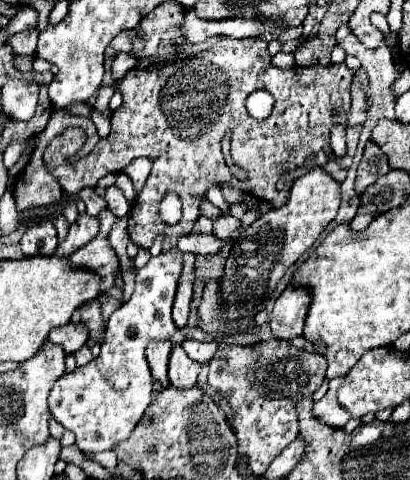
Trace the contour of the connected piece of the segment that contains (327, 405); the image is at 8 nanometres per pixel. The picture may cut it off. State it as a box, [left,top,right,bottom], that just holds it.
[311,376,351,428]

